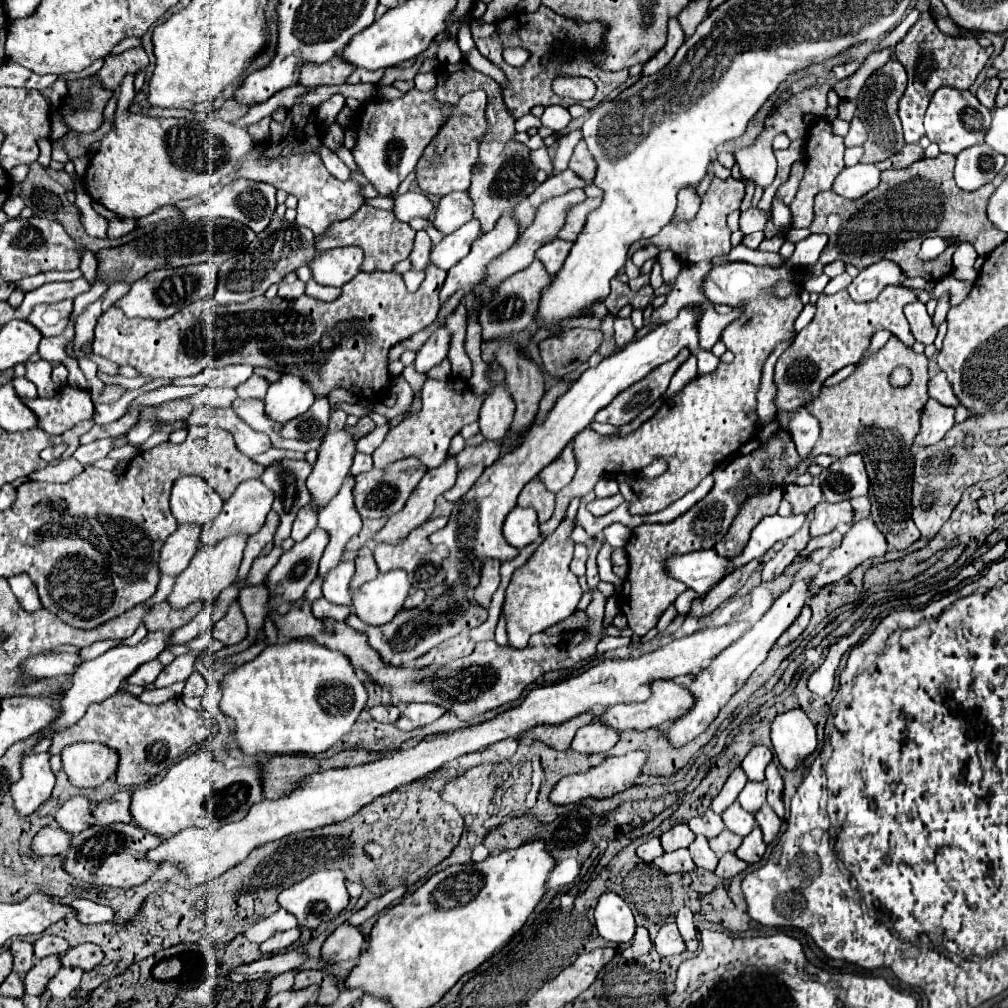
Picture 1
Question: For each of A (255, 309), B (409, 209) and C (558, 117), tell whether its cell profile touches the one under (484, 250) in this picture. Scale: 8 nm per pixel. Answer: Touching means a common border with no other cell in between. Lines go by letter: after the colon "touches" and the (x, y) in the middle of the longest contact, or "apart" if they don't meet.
A: touches (441, 287)
B: apart
C: apart

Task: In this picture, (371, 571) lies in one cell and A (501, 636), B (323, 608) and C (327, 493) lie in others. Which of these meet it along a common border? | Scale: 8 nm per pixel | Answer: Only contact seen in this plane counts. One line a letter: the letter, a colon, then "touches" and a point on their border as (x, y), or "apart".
A: apart
B: apart
C: apart

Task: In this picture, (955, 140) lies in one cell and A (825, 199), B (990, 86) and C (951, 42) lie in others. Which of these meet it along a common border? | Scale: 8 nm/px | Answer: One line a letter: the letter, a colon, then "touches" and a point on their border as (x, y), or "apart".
A: touches (948, 153)
B: touches (982, 103)
C: touches (932, 96)

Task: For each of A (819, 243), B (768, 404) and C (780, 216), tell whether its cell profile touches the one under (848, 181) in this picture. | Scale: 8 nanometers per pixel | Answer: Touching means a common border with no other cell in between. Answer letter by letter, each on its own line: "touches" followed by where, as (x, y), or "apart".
A: apart
B: apart
C: apart

